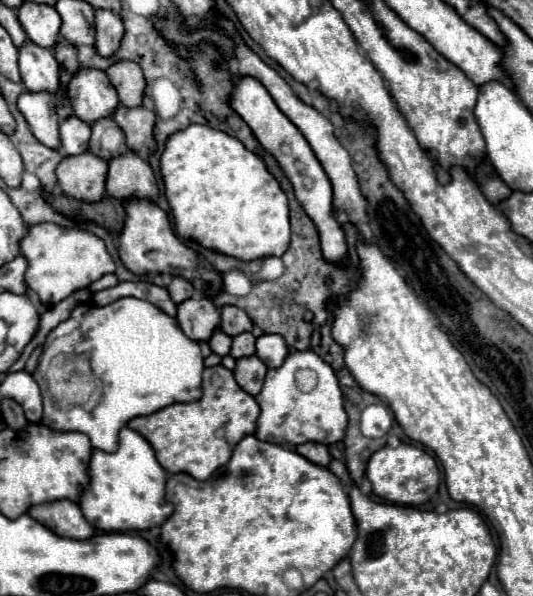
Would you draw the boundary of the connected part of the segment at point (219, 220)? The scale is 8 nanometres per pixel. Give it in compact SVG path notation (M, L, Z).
M189 125L183 131L169 135L165 141L165 151L161 155L161 175L165 183L165 197L171 199L171 213L175 221L177 235L183 239L193 239L207 249L219 253L253 261L261 257L281 257L289 247L289 205L275 177L267 171L261 157L245 149L245 145L209 125Z

